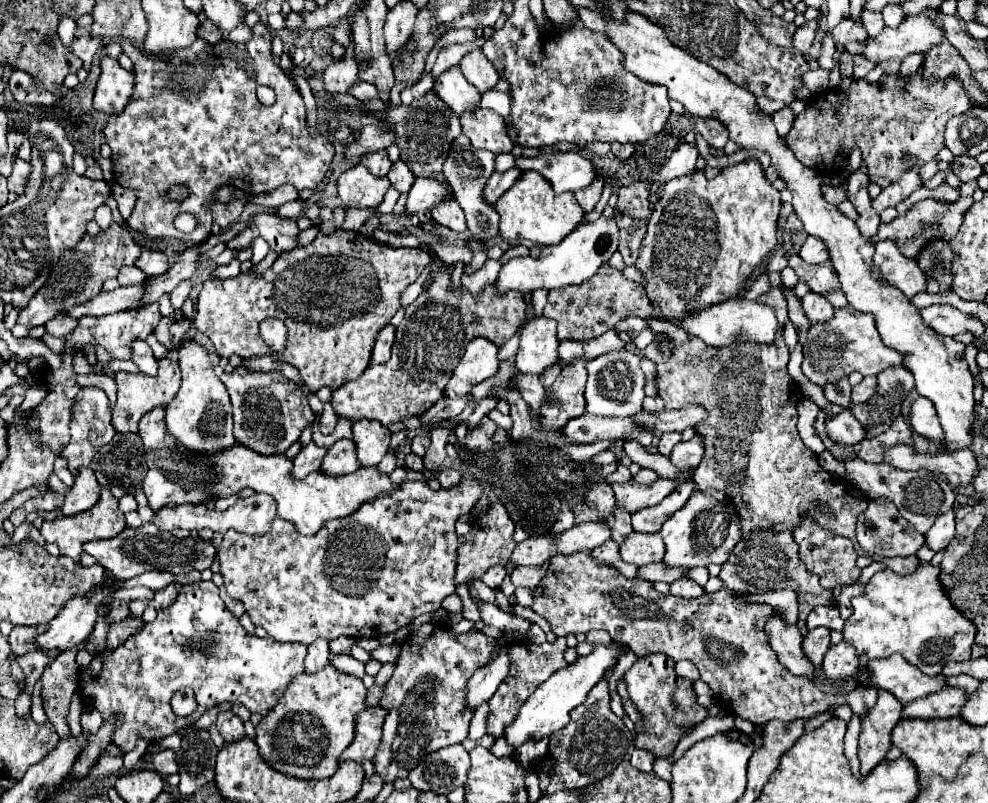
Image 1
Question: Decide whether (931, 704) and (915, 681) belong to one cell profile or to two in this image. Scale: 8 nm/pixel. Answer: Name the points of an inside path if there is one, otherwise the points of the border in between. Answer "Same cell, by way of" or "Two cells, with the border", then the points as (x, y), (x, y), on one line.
Two cells, with the border (904, 705), (911, 703), (916, 699), (926, 697), (926, 695), (940, 692), (942, 689), (944, 689), (944, 687), (947, 686)

